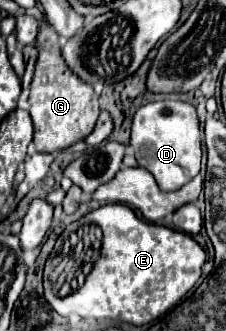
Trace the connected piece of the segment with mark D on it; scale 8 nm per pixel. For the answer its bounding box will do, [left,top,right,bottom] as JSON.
[132,100,202,190]

